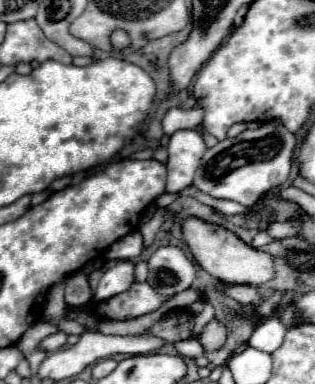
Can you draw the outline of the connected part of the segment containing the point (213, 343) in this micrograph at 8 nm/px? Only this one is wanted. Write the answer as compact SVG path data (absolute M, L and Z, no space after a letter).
M213 319L201 334L201 346L205 352L213 352L223 346L225 340L225 324L221 320Z

